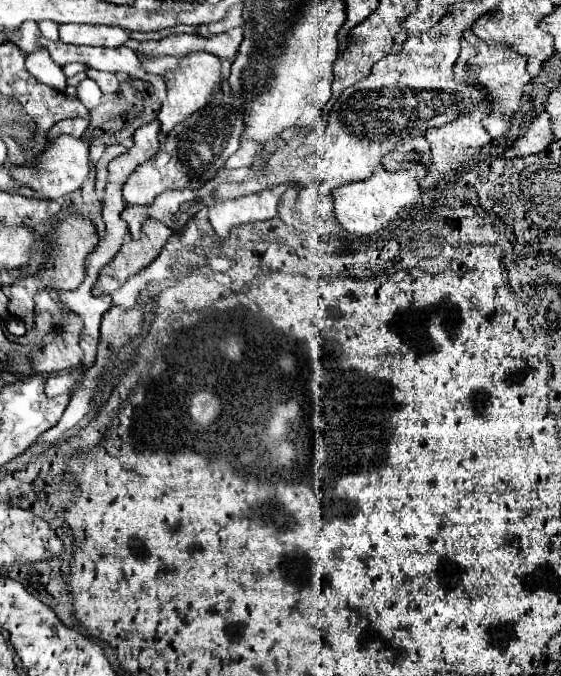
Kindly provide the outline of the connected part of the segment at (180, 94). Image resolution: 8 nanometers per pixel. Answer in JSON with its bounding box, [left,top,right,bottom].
[159,54,223,134]

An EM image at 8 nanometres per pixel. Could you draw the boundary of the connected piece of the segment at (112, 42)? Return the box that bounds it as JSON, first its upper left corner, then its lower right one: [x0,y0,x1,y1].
[59,24,129,48]

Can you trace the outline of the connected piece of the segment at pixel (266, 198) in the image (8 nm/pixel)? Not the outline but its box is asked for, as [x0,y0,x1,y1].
[209,184,289,240]

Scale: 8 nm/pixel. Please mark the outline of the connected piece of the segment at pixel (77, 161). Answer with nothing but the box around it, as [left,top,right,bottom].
[11,136,89,200]

